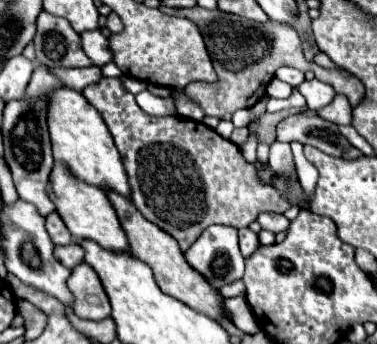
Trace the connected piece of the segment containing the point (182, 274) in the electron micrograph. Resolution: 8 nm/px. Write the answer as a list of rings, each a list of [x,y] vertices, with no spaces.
[[[104,189],[104,191],[106,191],[110,203],[112,203],[114,209],[116,209],[116,215],[118,215],[118,219],[120,219],[120,225],[122,225],[126,237],[128,237],[128,247],[130,247],[132,255],[138,257],[140,261],[144,261],[146,265],[150,265],[150,269],[154,271],[154,277],[156,277],[158,287],[160,287],[164,293],[176,297],[178,301],[184,301],[184,303],[186,303],[188,307],[192,307],[194,311],[204,313],[206,317],[212,317],[212,319],[226,317],[226,315],[222,313],[222,303],[224,303],[224,299],[220,297],[220,293],[218,293],[216,289],[212,289],[212,287],[208,285],[208,281],[204,281],[204,277],[200,277],[200,273],[196,273],[196,271],[188,265],[188,261],[184,261],[184,253],[182,253],[180,247],[176,245],[176,239],[174,239],[172,235],[164,233],[160,227],[148,223],[128,197],[124,197],[124,195],[120,195],[120,193],[112,193],[110,189]]]

